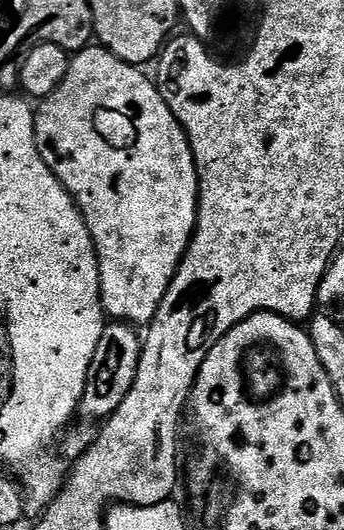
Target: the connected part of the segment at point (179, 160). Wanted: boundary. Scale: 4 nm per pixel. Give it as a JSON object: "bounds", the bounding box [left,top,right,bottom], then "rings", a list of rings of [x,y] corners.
{"bounds":[35,45,199,325],"rings":[[[88,45],[83,50],[76,51],[71,55],[69,73],[65,73],[65,81],[61,81],[61,85],[57,85],[57,89],[53,89],[53,93],[49,93],[46,99],[40,102],[35,111],[37,149],[41,153],[45,165],[49,165],[49,169],[58,177],[61,185],[75,199],[79,212],[83,215],[85,225],[91,234],[91,240],[99,258],[103,310],[112,320],[132,325],[140,325],[139,323],[147,325],[155,318],[157,309],[177,273],[179,262],[183,260],[183,254],[187,252],[187,246],[191,244],[191,234],[195,231],[195,217],[199,214],[199,178],[187,135],[177,121],[177,117],[173,117],[169,105],[165,105],[152,76],[150,79],[143,71],[146,70],[140,69],[136,64],[127,63],[102,45]]]}

